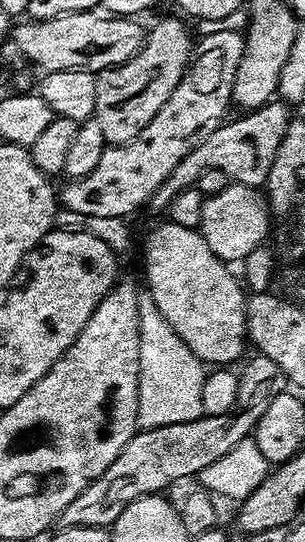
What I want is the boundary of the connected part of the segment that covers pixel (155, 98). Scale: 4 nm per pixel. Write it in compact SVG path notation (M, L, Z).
M181 19L159 20L150 31L148 28L143 46L126 63L96 72L93 114L99 129L103 129L106 144L116 145L134 139L147 121L151 121L151 117L163 109L171 93L175 93L175 85L179 85L189 69L189 50L195 47L195 43L189 40L189 31L184 23L186 20Z

